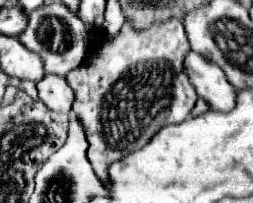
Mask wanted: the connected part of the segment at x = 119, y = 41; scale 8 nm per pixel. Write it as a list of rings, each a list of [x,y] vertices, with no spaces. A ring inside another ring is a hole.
[[[169,19],[161,25],[151,27],[145,33],[135,33],[131,25],[125,23],[119,37],[115,37],[113,43],[105,43],[103,39],[97,43],[97,49],[93,49],[93,53],[87,55],[89,65],[79,65],[77,69],[67,73],[67,83],[75,93],[73,111],[77,113],[77,117],[81,117],[81,123],[89,133],[89,161],[93,165],[93,171],[101,181],[105,181],[105,185],[109,183],[109,165],[137,151],[139,147],[145,147],[161,127],[181,123],[189,117],[197,101],[197,93],[183,65],[189,49],[191,47],[185,35],[185,27],[179,19]]]

